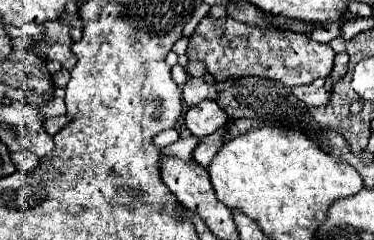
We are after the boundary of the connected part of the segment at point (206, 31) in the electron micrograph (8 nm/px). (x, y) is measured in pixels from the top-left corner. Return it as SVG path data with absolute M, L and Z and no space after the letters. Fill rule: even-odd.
M205 17L191 35L187 47L189 61L201 61L207 67L207 73L215 77L215 81L223 81L225 77L267 77L281 81L287 87L309 85L317 77L327 77L333 69L335 53L329 43L311 41L305 33L277 31L277 29L257 29L235 21L231 17L213 19Z

